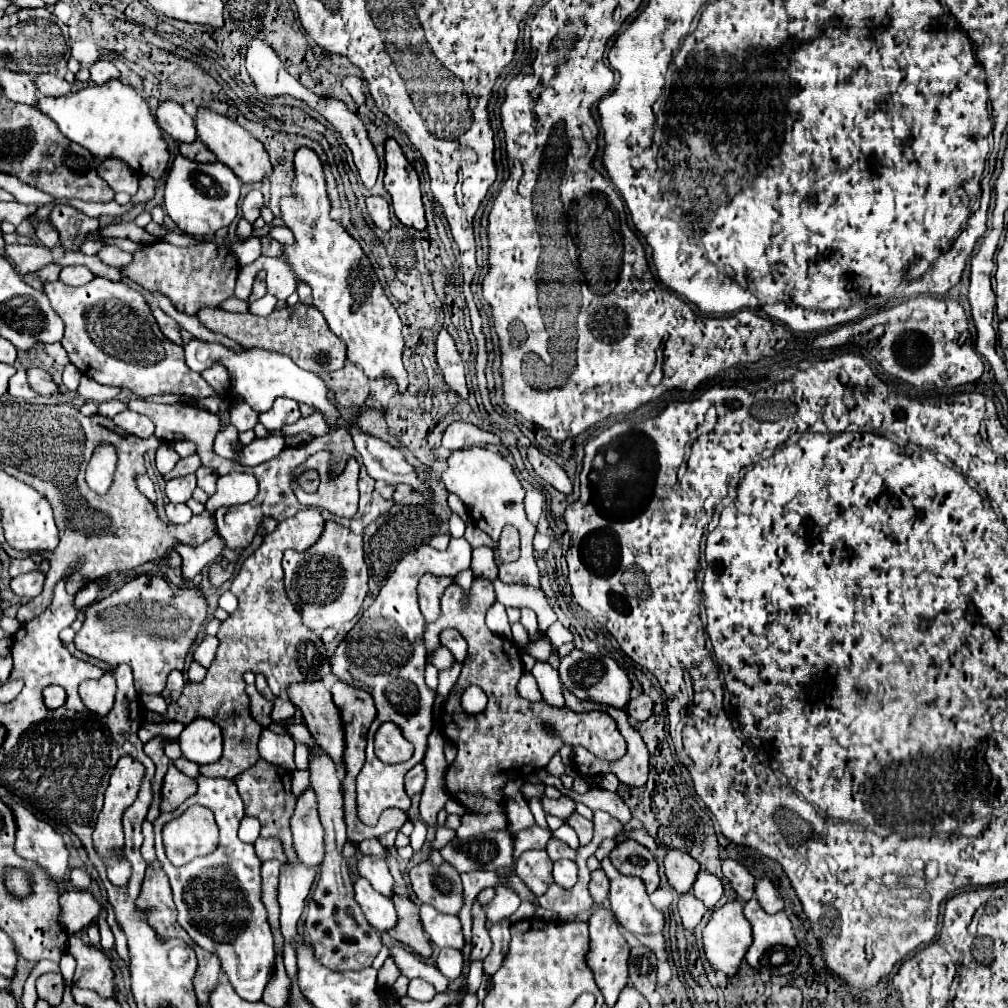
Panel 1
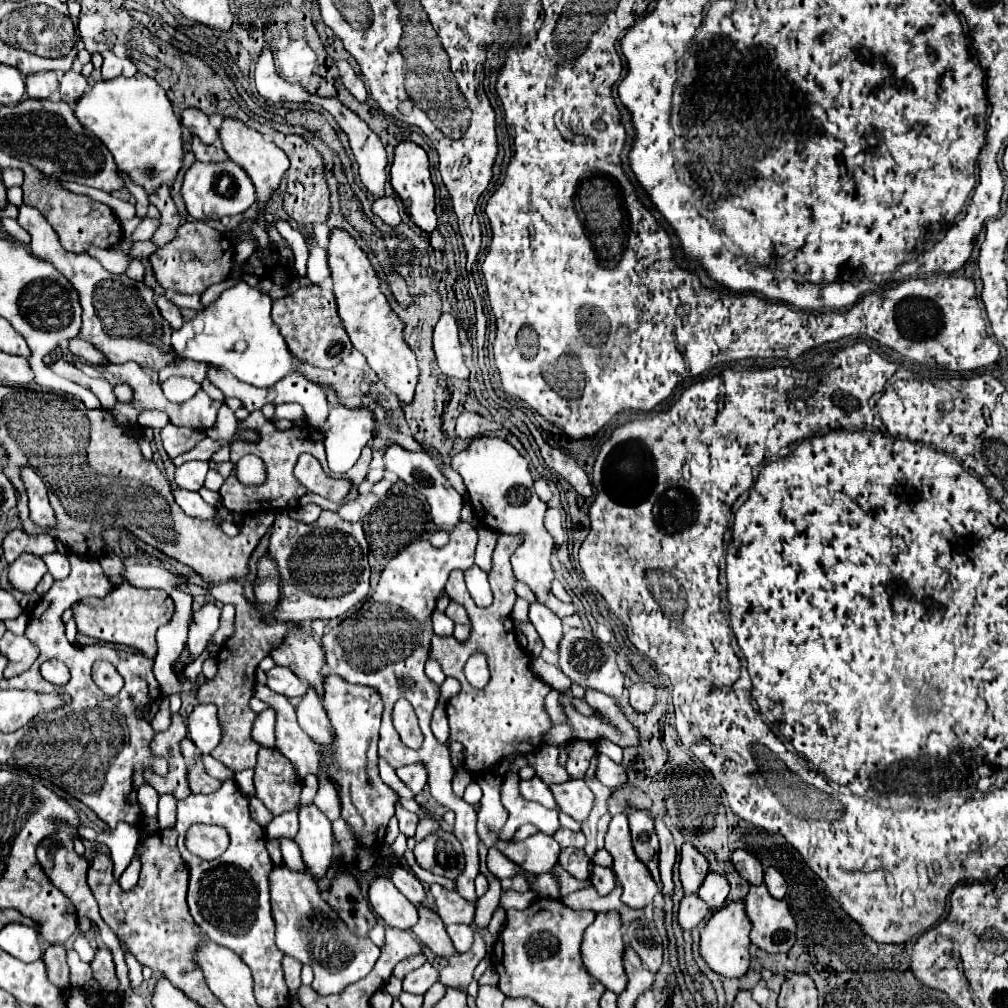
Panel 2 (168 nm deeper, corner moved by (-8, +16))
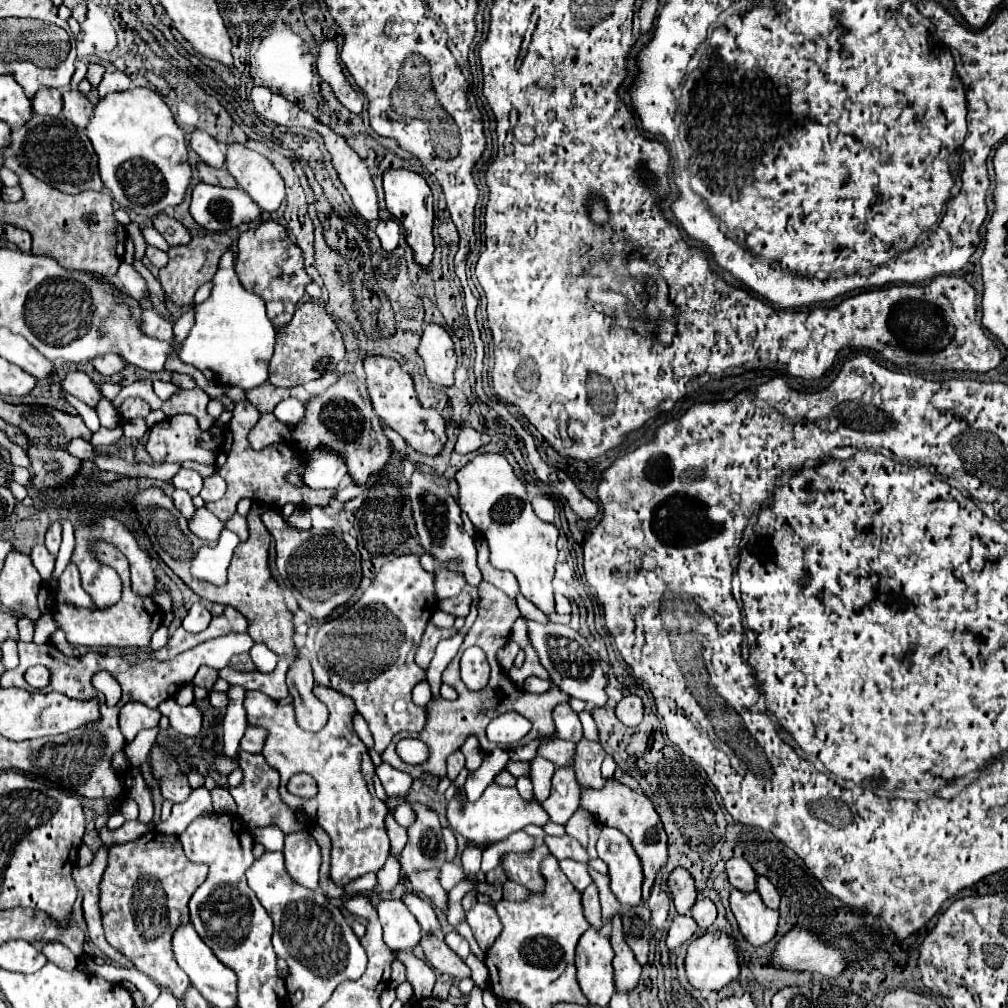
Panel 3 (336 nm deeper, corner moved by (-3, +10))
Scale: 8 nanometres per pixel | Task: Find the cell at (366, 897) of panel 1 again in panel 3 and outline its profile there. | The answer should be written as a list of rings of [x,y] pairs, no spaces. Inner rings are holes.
[[[381,900],[377,906],[379,912],[379,920],[383,924],[383,940],[391,950],[403,952],[403,950],[413,950],[419,942],[421,942],[421,928],[417,924],[417,920],[413,918],[413,914],[407,910],[405,902],[401,900]]]

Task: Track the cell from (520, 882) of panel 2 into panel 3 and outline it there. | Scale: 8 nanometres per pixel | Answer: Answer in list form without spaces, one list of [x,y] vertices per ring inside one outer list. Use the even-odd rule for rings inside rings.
[[[537,844],[531,852],[509,852],[503,858],[503,868],[509,880],[517,882],[532,892],[541,892],[545,880],[539,874],[539,864],[549,850],[545,844]]]

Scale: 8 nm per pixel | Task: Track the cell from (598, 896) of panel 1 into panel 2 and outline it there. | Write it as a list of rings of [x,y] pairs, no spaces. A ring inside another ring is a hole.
[[[594,866],[592,876],[590,876],[590,884],[596,888],[596,892],[600,896],[606,896],[608,892],[612,892],[612,888],[616,886],[616,878],[612,868],[606,866]]]

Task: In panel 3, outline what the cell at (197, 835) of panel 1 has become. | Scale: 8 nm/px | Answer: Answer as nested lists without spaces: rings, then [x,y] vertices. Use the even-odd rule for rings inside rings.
[[[149,832],[125,844],[113,844],[109,866],[101,880],[101,912],[107,942],[125,954],[137,970],[153,978],[161,988],[171,990],[177,998],[191,986],[185,972],[177,966],[171,950],[173,932],[189,922],[187,902],[193,888],[207,878],[208,866],[185,858],[177,836]]]

